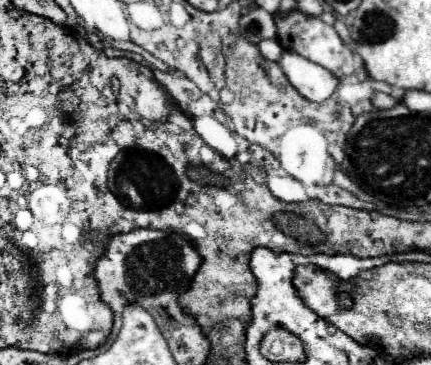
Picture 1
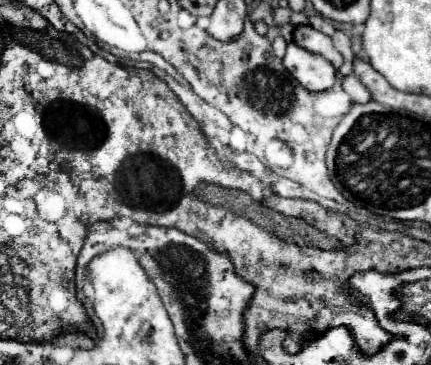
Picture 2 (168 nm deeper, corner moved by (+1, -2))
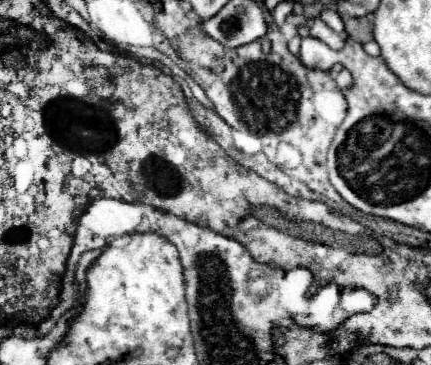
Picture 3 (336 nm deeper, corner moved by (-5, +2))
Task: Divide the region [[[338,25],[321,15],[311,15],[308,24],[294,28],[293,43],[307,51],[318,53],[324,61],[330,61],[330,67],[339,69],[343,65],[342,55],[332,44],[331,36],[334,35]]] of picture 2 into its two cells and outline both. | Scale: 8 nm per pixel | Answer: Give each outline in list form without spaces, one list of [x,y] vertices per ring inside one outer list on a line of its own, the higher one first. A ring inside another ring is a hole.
[[[311,15],[308,19],[308,24],[310,27],[321,31],[322,33],[332,36],[336,31],[338,25],[330,19],[326,19],[326,17],[322,17],[321,15]]]
[[[300,25],[294,28],[293,43],[299,45],[307,51],[318,53],[324,58],[324,61],[330,61],[330,67],[339,69],[343,65],[344,60],[342,55],[332,44],[331,36],[328,36],[310,25]]]

